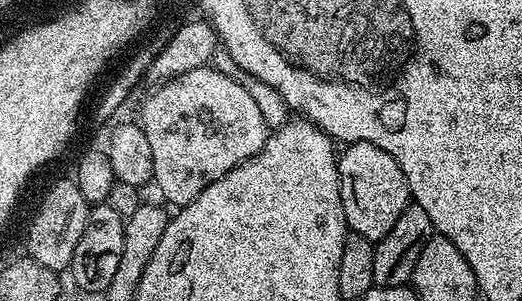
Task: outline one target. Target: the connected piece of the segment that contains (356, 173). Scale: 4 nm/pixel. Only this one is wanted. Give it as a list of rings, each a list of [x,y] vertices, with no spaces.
[[[352,142],[343,150],[338,154],[338,179],[347,227],[376,244],[392,232],[392,224],[412,204],[408,180],[398,161],[376,144]]]

